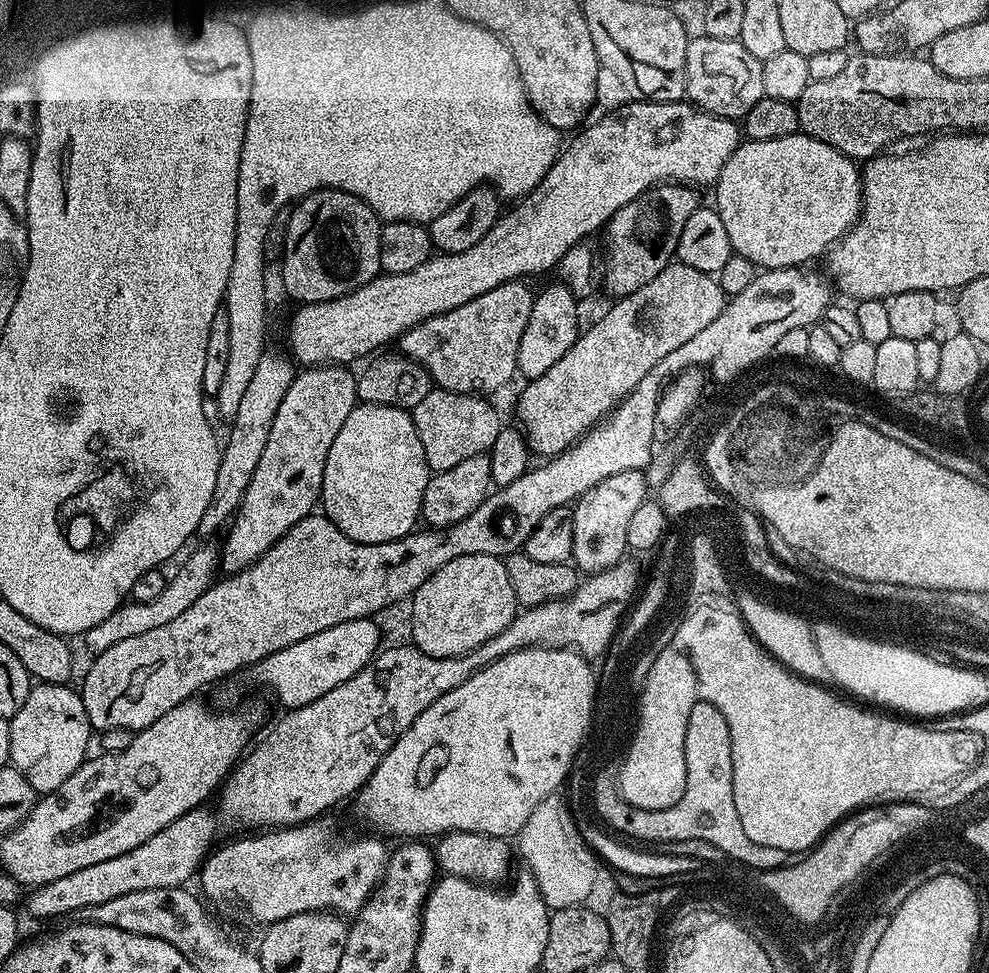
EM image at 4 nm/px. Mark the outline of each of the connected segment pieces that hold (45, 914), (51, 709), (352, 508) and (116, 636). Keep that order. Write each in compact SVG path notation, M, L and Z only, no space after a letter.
M201 806L182 814L170 826L158 830L142 846L118 858L106 858L94 866L85 866L83 870L74 870L63 878L54 878L49 884L37 884L28 896L28 912L36 920L54 920L58 916L71 917L78 910L90 906L102 906L110 898L121 894L134 894L134 890L158 890L159 888L179 888L187 885L188 879L195 877L204 863L205 856L212 851L216 840L216 816Z
M37 683L30 690L22 710L11 717L11 767L20 771L38 794L58 790L74 770L83 766L89 755L88 739L91 736L93 739L94 729L79 691L68 687L67 683Z
M360 404L352 411L350 418L346 418L342 430L338 430L338 438L334 438L334 446L330 446L324 471L323 515L357 544L381 544L397 540L413 531L421 519L420 507L429 475L424 447L411 415L402 408Z
M214 547L200 548L193 556L188 556L184 560L184 565L177 570L173 576L165 583L162 594L145 604L139 602L125 602L120 605L110 618L98 622L88 632L83 633L82 639L88 645L93 654L99 654L110 650L110 646L118 646L118 642L126 642L126 638L135 638L137 634L146 634L149 630L154 630L158 626L166 626L166 622L171 622L182 614L182 610L190 610L198 598L202 598L204 591L212 587L218 576L218 552Z

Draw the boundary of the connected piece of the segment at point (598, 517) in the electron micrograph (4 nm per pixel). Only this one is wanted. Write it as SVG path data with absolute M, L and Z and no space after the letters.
M643 471L614 474L613 477L598 482L575 501L572 508L574 542L571 563L581 573L604 572L625 559L624 552L629 551L627 530L630 518L633 517L634 510L642 506L649 495L644 475Z

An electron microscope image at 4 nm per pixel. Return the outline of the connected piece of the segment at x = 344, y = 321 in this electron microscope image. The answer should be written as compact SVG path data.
M633 99L632 104L624 104L621 108L616 108L613 112L605 114L601 120L596 120L592 125L581 127L575 133L576 136L572 141L567 141L566 147L561 151L560 155L550 166L550 170L542 178L542 182L527 196L519 201L517 208L512 208L503 213L500 219L497 220L494 227L486 233L478 242L474 242L474 246L470 246L470 250L465 252L449 252L447 254L433 255L432 259L422 262L422 266L418 266L418 270L410 270L406 274L381 274L376 276L369 284L364 284L358 290L354 290L350 294L346 294L337 300L327 300L326 302L318 302L317 304L300 304L297 307L297 312L293 314L292 321L288 324L288 348L291 359L300 366L323 366L325 364L339 364L341 366L351 365L351 360L358 356L368 358L373 355L383 344L388 344L395 341L397 338L409 332L414 326L418 326L422 322L426 322L430 318L434 318L438 314L446 314L446 310L454 310L458 306L462 306L466 302L470 302L474 298L478 298L482 294L486 294L486 290L494 290L494 286L502 286L511 280L523 281L524 276L540 276L543 272L548 272L559 265L560 259L566 254L566 250L570 250L581 242L589 239L588 235L591 232L596 232L605 227L608 219L618 210L622 210L622 206L626 206L630 202L638 199L642 193L651 188L655 188L658 184L671 182L673 184L683 184L685 186L701 186L700 184L715 185L716 180L720 176L722 166L730 158L730 154L734 154L734 150L739 148L742 143L742 128L735 120L724 120L720 116L715 116L709 112L702 112L695 104L691 102L677 102L675 104L657 104L650 100Z

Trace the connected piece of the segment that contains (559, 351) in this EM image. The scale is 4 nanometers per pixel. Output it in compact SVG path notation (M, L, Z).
M555 283L535 293L530 322L526 322L526 330L522 330L522 342L518 342L516 370L521 377L524 375L525 381L536 380L546 374L546 370L550 370L550 366L554 366L554 362L558 362L558 358L562 358L562 354L574 346L582 331L580 316L576 313L577 296L568 289L567 283Z

